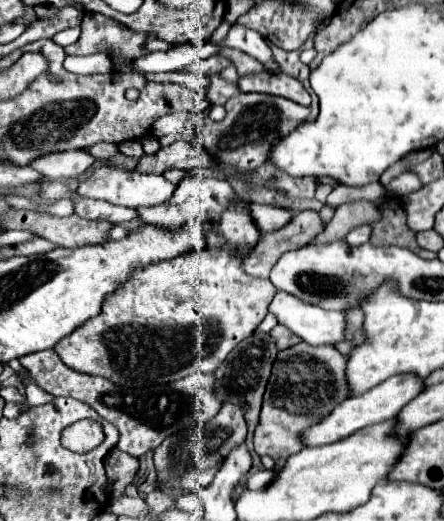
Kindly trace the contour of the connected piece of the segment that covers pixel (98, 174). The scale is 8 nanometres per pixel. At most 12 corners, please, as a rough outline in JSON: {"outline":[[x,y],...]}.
{"outline":[[104,164],[78,194],[116,206],[158,206],[176,186],[164,176]]}

